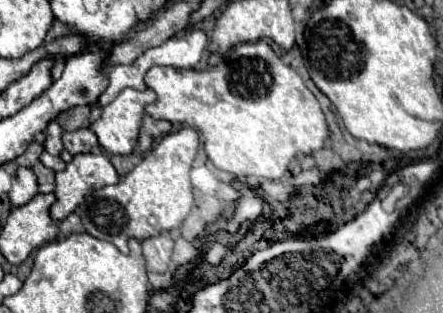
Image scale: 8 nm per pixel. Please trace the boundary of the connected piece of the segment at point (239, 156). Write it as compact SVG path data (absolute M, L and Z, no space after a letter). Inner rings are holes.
M246 42L232 48L224 62L208 70L164 68L154 66L146 72L146 86L156 92L156 102L146 106L152 118L164 118L168 122L184 124L198 130L204 136L206 154L218 170L234 176L264 176L278 180L286 172L296 154L310 154L322 150L328 140L328 124L320 110L316 96L306 88L304 80L286 66L276 52L264 42Z

